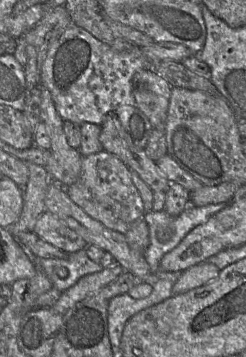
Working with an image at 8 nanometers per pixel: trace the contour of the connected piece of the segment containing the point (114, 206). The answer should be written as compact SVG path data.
M105 150L83 157L78 180L65 188L70 199L94 220L123 234L145 214L130 169L117 156Z

